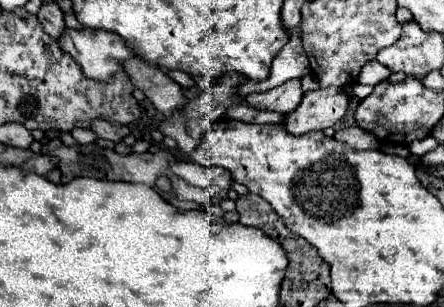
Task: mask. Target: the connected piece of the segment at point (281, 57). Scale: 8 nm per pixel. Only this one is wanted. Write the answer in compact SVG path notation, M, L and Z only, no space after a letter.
M296 28L296 32L292 32L292 38L278 52L270 69L272 72L266 80L258 82L248 80L242 84L239 88L240 96L246 97L251 93L265 92L278 84L292 80L292 78L302 78L310 72L310 62L308 62L304 48L302 48L302 42L300 42L300 28Z

